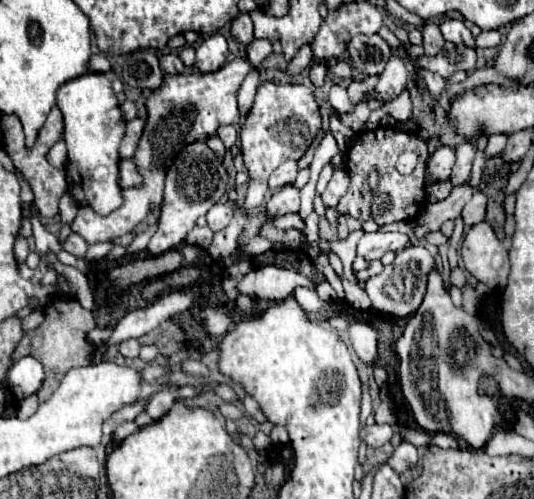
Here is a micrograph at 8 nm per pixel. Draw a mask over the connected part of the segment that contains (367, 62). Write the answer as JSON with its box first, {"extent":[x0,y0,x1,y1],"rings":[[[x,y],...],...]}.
{"extent":[349,35,391,75],"rings":[[[355,35],[349,43],[353,67],[363,75],[381,75],[391,57],[391,47],[385,39],[375,35]]]}

